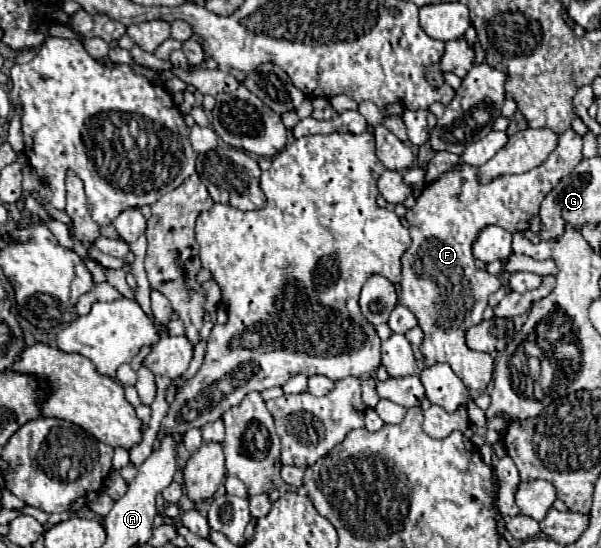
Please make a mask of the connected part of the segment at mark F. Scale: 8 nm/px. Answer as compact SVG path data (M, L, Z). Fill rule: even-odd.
M567 129L561 139L557 149L547 157L545 163L539 167L521 173L521 175L499 175L489 183L479 181L477 167L473 165L455 165L453 169L445 171L437 181L425 185L423 193L417 197L417 203L407 209L405 219L411 223L409 233L411 233L411 245L401 257L401 287L399 287L399 303L411 309L411 313L417 317L419 327L423 329L423 342L421 345L421 355L423 355L426 366L435 363L448 363L459 375L459 379L467 385L471 391L485 391L489 381L493 379L494 359L488 353L475 353L466 346L465 331L471 325L477 325L483 321L483 311L487 307L487 299L491 293L495 293L501 287L499 277L481 271L475 267L475 259L471 255L471 243L477 239L477 233L489 225L497 223L500 227L507 229L509 233L523 233L529 229L529 221L539 213L539 205L543 197L565 177L569 175L575 165L583 159L581 155L581 145L583 137L575 133L573 129Z

